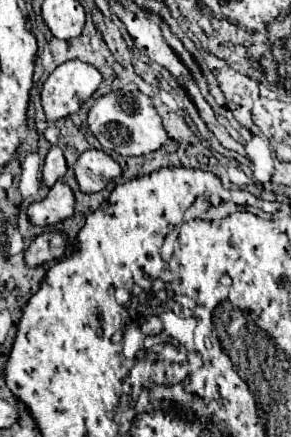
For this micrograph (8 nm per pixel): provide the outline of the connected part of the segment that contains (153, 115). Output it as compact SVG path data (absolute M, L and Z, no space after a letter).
M124 87L116 93L100 97L88 111L88 127L104 149L116 151L118 155L146 155L158 151L168 141L168 133L156 107L150 97L140 93L136 87Z

